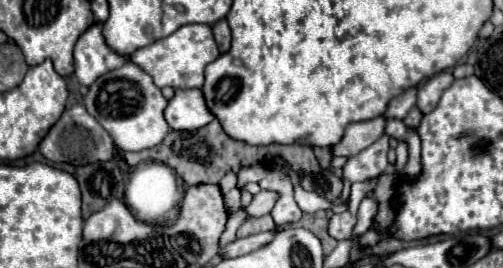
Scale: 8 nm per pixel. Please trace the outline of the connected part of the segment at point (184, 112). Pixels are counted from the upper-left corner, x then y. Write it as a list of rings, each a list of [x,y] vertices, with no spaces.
[[[178,88],[168,100],[168,106],[164,110],[164,118],[172,130],[198,130],[206,126],[214,116],[208,114],[208,108],[204,106],[202,90],[198,88]]]

